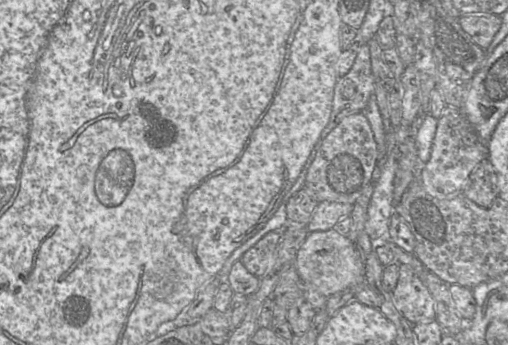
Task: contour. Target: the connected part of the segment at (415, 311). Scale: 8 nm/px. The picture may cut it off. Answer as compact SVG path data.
M395 265L399 266L398 282L392 291L395 307L412 325L436 320L434 299L417 273L406 265Z

